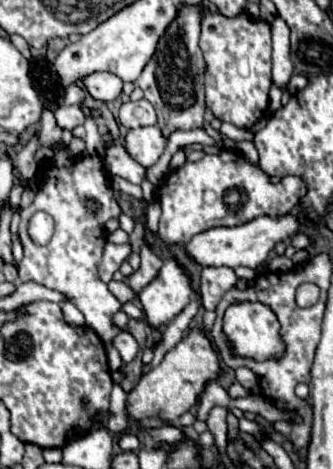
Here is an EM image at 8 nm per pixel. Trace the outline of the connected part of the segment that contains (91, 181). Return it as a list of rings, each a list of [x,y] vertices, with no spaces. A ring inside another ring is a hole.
[[[94,154],[78,156],[66,167],[58,167],[58,165],[42,167],[38,171],[38,179],[40,179],[38,191],[36,191],[32,205],[28,205],[20,211],[20,231],[18,233],[20,233],[22,247],[24,247],[24,257],[16,265],[18,279],[20,281],[36,281],[48,289],[60,291],[66,297],[66,301],[74,303],[84,313],[86,327],[94,329],[100,335],[100,339],[106,347],[110,371],[118,371],[122,365],[122,359],[112,343],[114,343],[114,337],[120,333],[120,327],[116,327],[112,317],[118,311],[122,311],[122,303],[108,291],[107,284],[102,283],[96,273],[96,265],[98,265],[98,261],[104,253],[104,245],[106,245],[104,225],[108,219],[114,219],[122,213],[120,205],[116,203],[114,193],[112,193],[110,175],[104,167],[102,157]],[[88,197],[100,201],[102,209],[98,213],[88,213],[86,207],[82,205],[82,201]],[[34,211],[46,211],[56,221],[54,237],[44,247],[28,241],[26,225]]]

